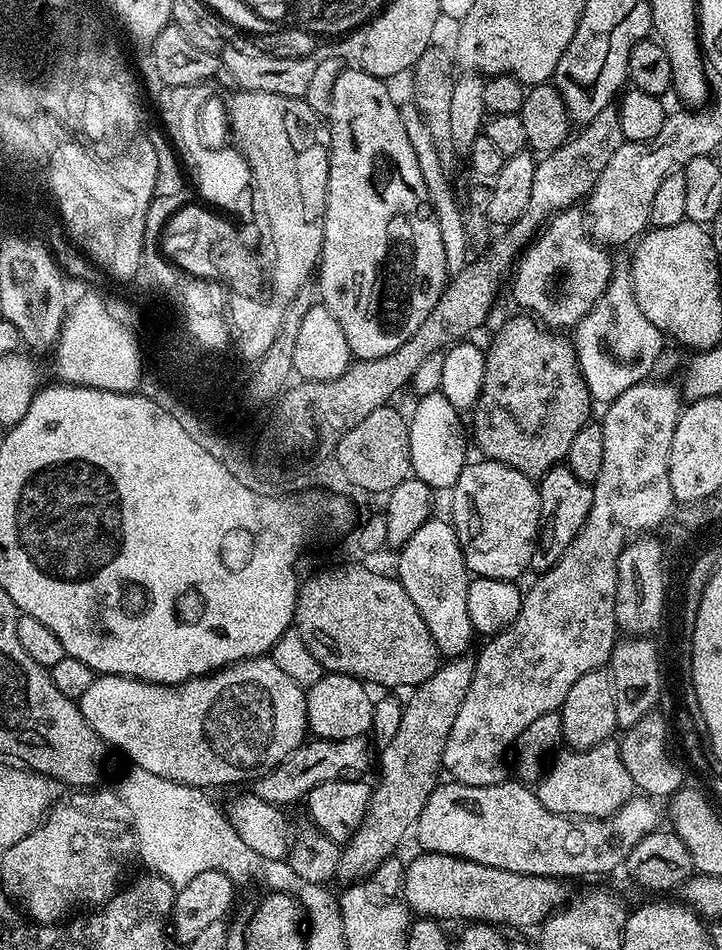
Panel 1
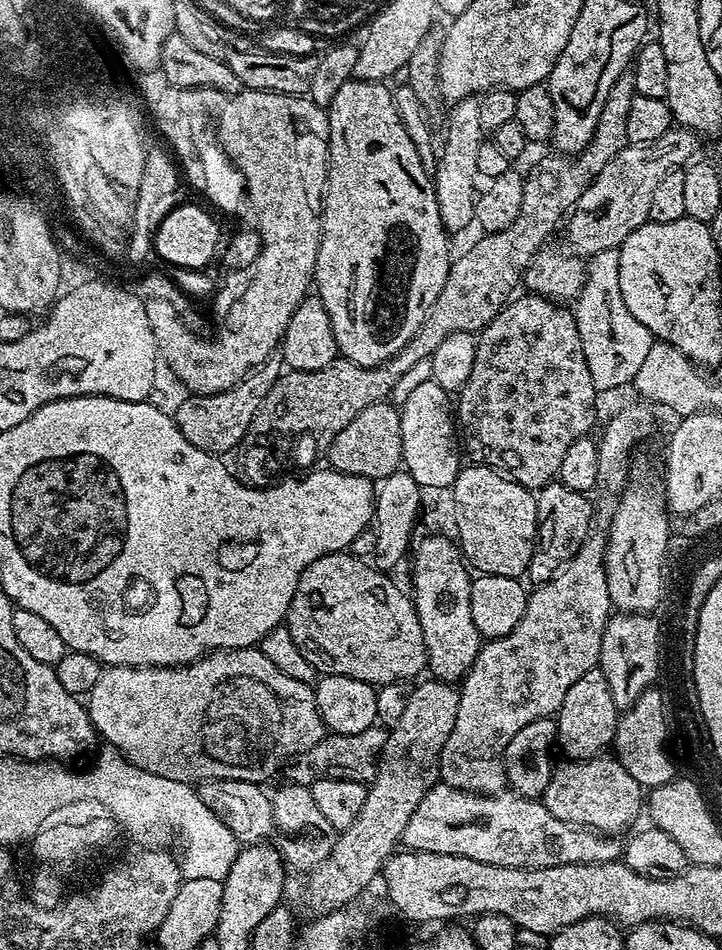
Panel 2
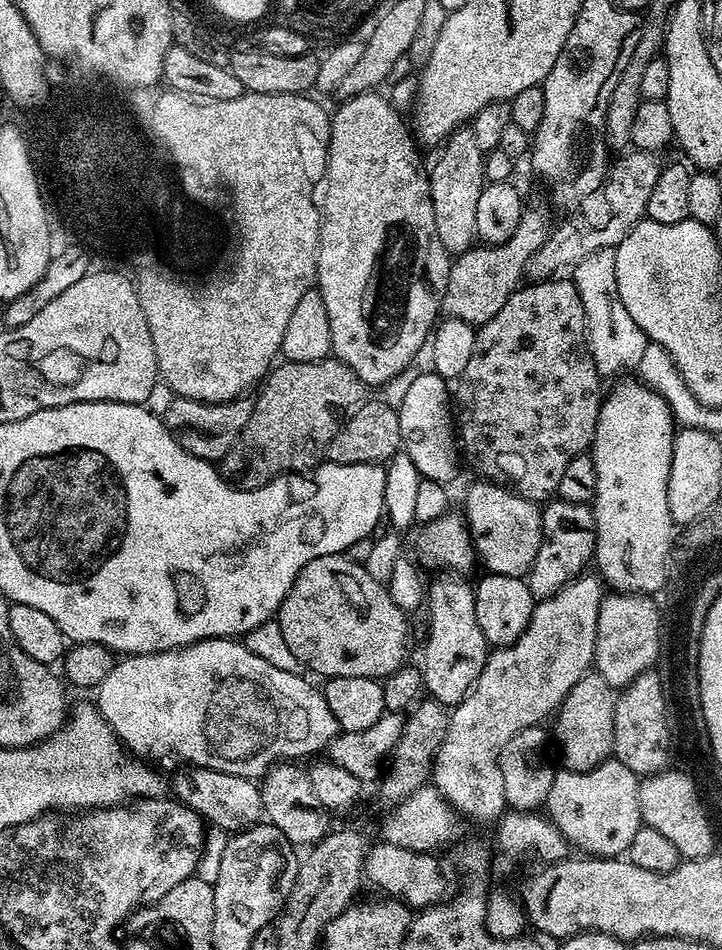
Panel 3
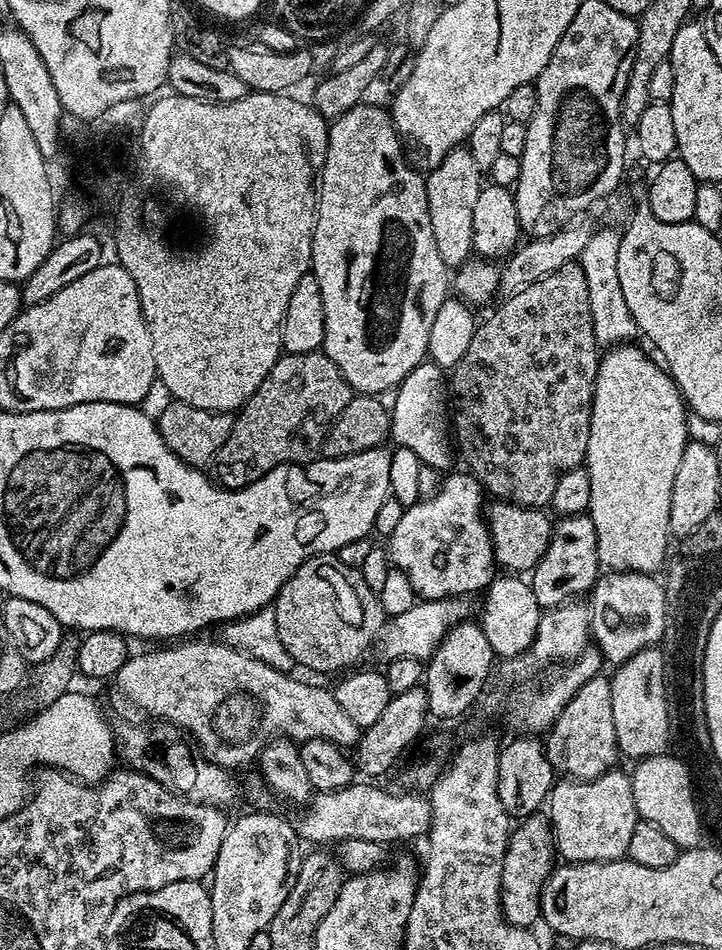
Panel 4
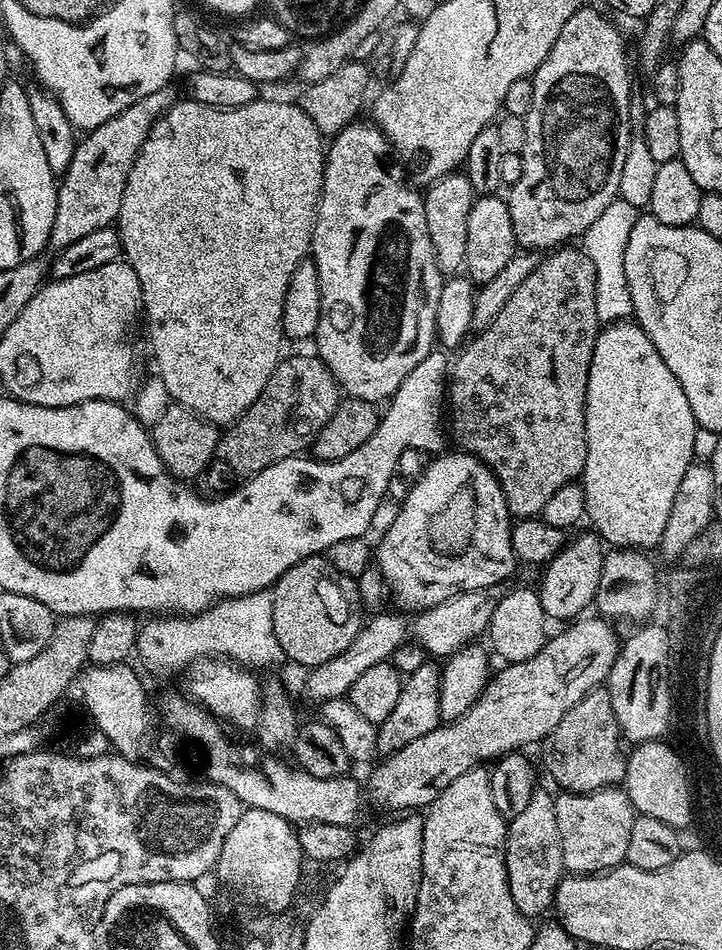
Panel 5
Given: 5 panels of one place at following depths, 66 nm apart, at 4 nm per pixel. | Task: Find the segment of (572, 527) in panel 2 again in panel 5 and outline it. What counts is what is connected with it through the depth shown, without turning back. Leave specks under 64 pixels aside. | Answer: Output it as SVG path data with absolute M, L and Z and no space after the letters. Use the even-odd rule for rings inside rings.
M587 530L581 536L567 541L564 549L543 565L538 583L540 601L545 617L549 621L571 622L583 617L593 607L598 586L602 582L602 566L606 555L606 545L595 531Z

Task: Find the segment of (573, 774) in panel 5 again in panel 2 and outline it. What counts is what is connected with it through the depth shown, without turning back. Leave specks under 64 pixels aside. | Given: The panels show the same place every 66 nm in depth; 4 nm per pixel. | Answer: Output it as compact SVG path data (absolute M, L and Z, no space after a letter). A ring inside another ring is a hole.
M599 667L591 668L586 674L582 674L582 678L578 678L578 682L574 682L574 686L570 686L570 690L566 690L566 698L562 698L562 706L558 715L555 717L556 722L556 743L559 751L564 751L563 754L569 760L594 760L601 755L611 745L612 739L616 736L616 721L618 719L618 709L614 706L614 698L610 698L610 686L606 682L606 678L600 673Z

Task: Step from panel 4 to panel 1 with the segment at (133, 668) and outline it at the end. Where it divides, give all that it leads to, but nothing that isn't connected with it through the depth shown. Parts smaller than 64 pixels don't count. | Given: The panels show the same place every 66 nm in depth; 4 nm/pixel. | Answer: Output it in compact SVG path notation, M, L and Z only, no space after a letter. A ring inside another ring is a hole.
M267 655L256 656L252 660L240 660L237 664L229 664L227 668L220 668L217 672L210 672L207 676L196 676L184 684L151 684L148 680L135 680L133 676L101 676L97 675L94 682L90 682L86 694L78 701L82 710L82 718L90 722L92 729L103 738L105 744L125 752L132 759L131 763L137 768L146 770L150 774L158 774L158 778L170 778L177 780L179 784L213 790L223 784L240 784L243 780L255 782L265 776L274 766L278 766L290 753L298 750L305 743L309 735L308 715L306 714L306 702L308 701L305 689L290 678L290 674L282 674L278 666Z

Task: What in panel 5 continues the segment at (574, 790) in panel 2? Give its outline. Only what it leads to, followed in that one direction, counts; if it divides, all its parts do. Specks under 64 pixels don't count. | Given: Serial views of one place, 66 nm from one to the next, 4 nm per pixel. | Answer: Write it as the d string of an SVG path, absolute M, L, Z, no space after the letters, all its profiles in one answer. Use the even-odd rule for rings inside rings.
M623 787L599 788L593 792L561 791L559 795L555 797L554 814L558 814L558 838L562 842L565 873L586 876L608 872L625 863L630 826L634 826L638 813Z

